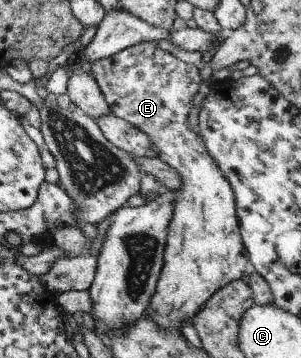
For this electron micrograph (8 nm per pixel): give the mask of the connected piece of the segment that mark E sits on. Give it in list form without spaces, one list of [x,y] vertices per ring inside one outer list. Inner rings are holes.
[[[144,42],[83,67],[96,82],[111,115],[143,133],[155,149],[156,157],[170,166],[179,177],[180,187],[172,191],[176,200],[173,202],[171,220],[167,225],[163,266],[149,306],[143,314],[144,317],[151,317],[162,329],[175,327],[179,330],[180,320],[188,319],[191,322],[194,314],[216,290],[234,280],[244,279],[250,268],[247,252],[244,251],[239,236],[231,185],[208,155],[203,141],[199,138],[200,134],[192,132],[188,125],[188,113],[192,103],[199,97],[199,66],[185,64],[172,54],[155,48],[155,43]]]

